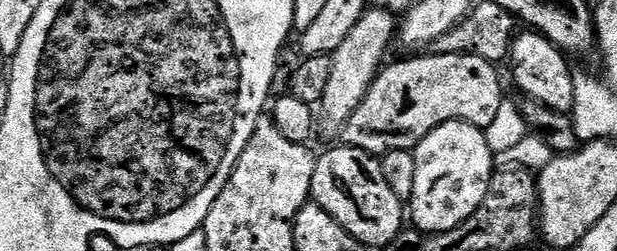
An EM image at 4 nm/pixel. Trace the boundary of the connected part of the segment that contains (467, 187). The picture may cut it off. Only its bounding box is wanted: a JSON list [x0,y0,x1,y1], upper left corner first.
[408,120,496,232]

